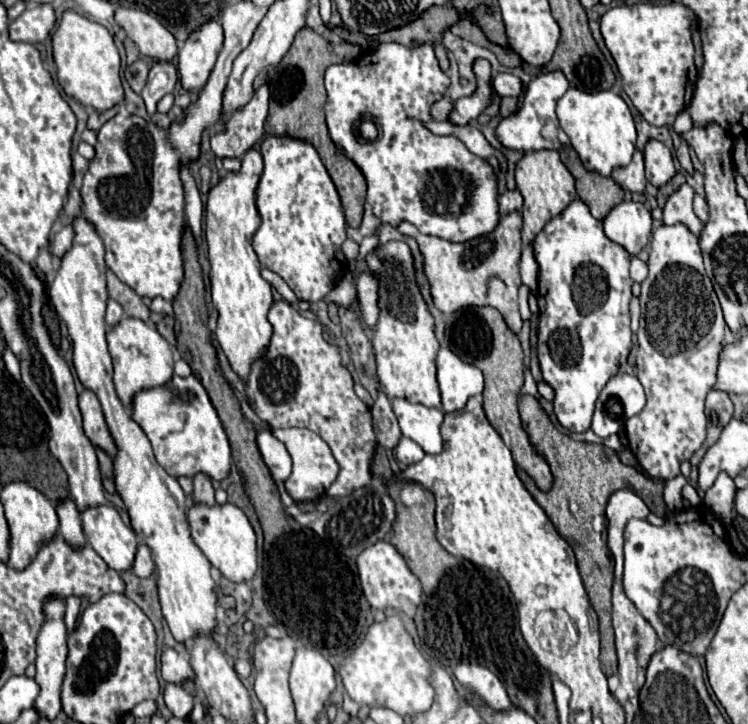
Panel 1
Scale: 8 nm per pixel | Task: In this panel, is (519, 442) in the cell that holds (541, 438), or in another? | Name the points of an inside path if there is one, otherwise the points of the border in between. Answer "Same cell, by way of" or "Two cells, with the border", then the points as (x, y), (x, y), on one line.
Two cells, with the border (518, 403), (517, 407), (524, 430), (528, 433), (534, 448), (550, 465), (553, 476)

